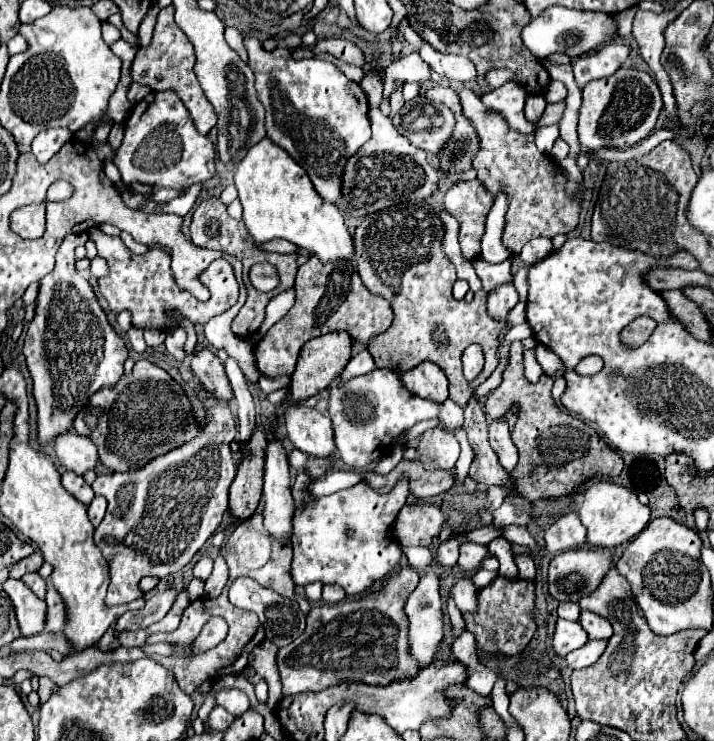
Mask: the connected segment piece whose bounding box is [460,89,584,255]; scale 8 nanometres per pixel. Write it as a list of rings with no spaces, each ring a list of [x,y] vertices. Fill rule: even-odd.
[[[470,89],[460,91],[460,101],[464,115],[474,121],[480,137],[480,151],[472,163],[478,171],[478,179],[484,181],[484,185],[494,195],[498,189],[504,189],[510,199],[502,235],[504,247],[516,255],[534,237],[552,239],[560,233],[570,233],[572,229],[576,229],[584,193],[580,191],[574,197],[566,195],[568,177],[548,153],[538,151],[538,147],[534,145],[534,135],[522,135],[510,129],[504,117],[496,111],[486,109],[480,103],[480,97]]]

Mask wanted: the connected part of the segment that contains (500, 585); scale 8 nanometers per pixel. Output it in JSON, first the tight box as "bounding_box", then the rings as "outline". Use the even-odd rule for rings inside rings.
{"bounding_box":[464,577,536,657],"outline":[[[496,577],[488,587],[478,591],[478,611],[472,615],[464,615],[466,629],[474,633],[478,645],[490,655],[490,633],[496,635],[494,649],[500,649],[502,655],[512,657],[526,651],[526,645],[530,643],[536,623],[532,619],[534,611],[534,581],[524,579],[504,579]]]}

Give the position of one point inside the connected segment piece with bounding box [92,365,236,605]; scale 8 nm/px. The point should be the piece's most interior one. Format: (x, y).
(157, 518)

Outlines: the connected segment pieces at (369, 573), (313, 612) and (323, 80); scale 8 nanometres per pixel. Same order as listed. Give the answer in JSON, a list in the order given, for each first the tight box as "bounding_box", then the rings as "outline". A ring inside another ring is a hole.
[{"bounding_box":[292,479,408,595],"outline":[[[400,479],[386,495],[376,493],[360,481],[350,489],[320,497],[304,509],[296,509],[292,529],[294,583],[308,585],[320,581],[324,585],[338,585],[346,595],[358,595],[374,583],[382,583],[392,571],[396,571],[402,557],[402,549],[392,535],[392,525],[406,503],[406,497],[408,479]]]},{"bounding_box":[278,567,420,695],"outline":[[[404,567],[392,575],[378,593],[310,609],[304,633],[278,651],[282,693],[296,695],[304,691],[322,691],[344,681],[390,685],[404,675],[418,673],[418,661],[412,657],[408,641],[410,621],[404,613],[408,593],[418,581],[420,575],[414,569]]]},{"bounding_box":[240,27,370,203],"outline":[[[246,27],[240,31],[244,39],[244,47],[248,51],[248,65],[256,75],[256,91],[258,99],[266,109],[266,137],[274,141],[278,147],[286,149],[290,157],[308,171],[314,189],[326,203],[338,203],[342,199],[342,175],[346,161],[370,141],[370,119],[368,119],[368,99],[358,83],[348,81],[348,77],[330,61],[312,57],[312,59],[292,59],[290,51],[268,53],[262,47],[258,35]]]}]

